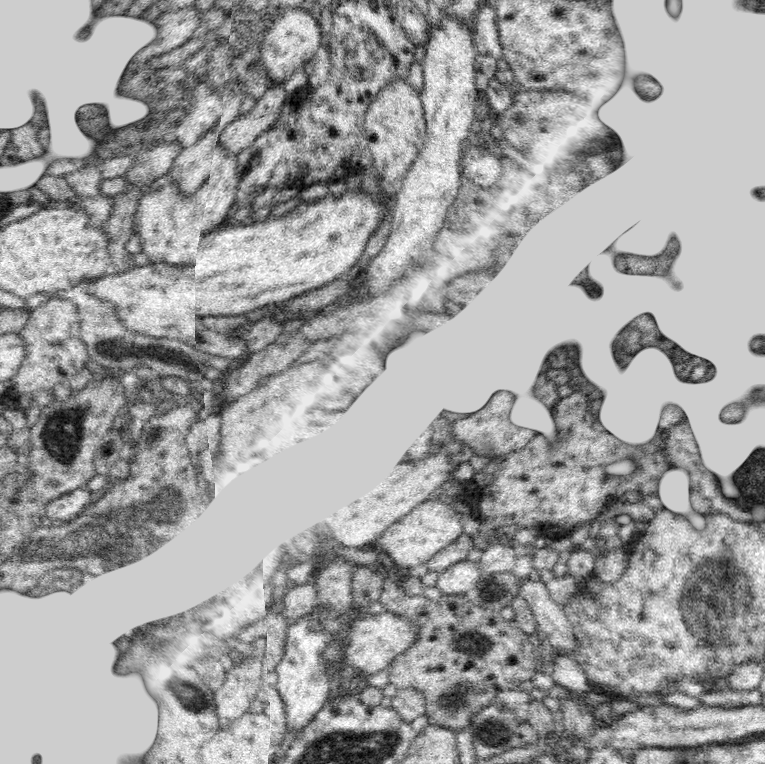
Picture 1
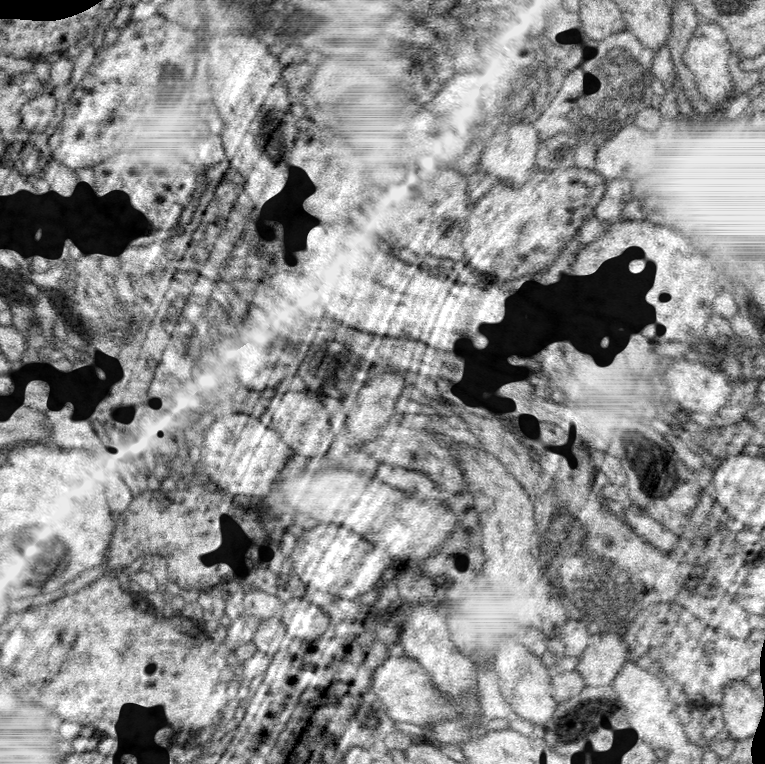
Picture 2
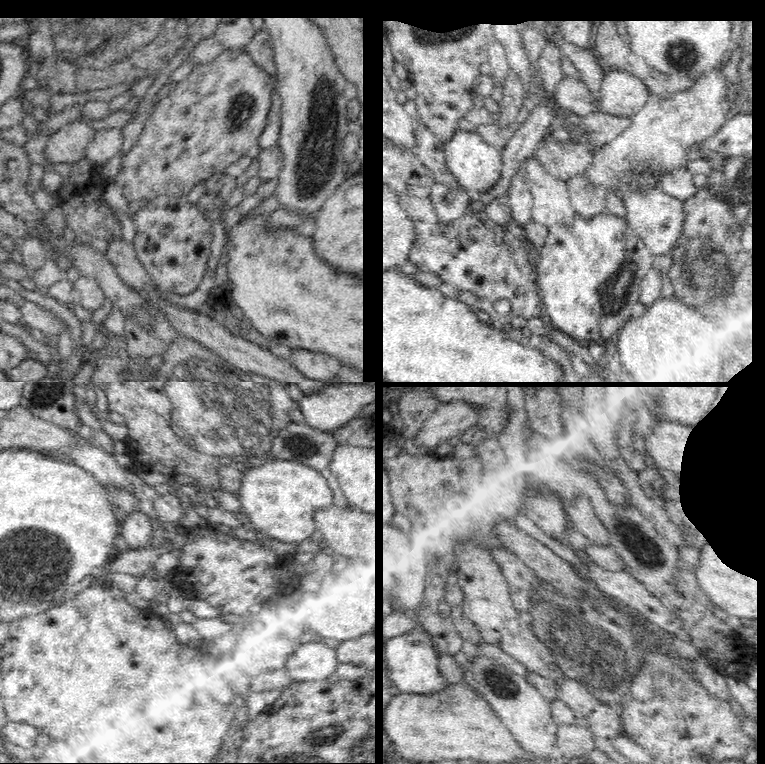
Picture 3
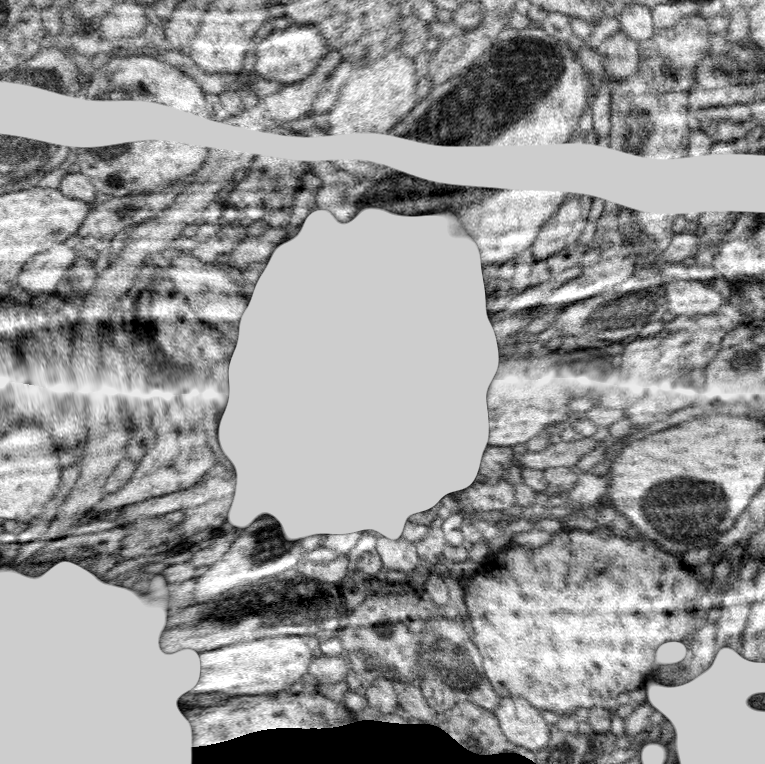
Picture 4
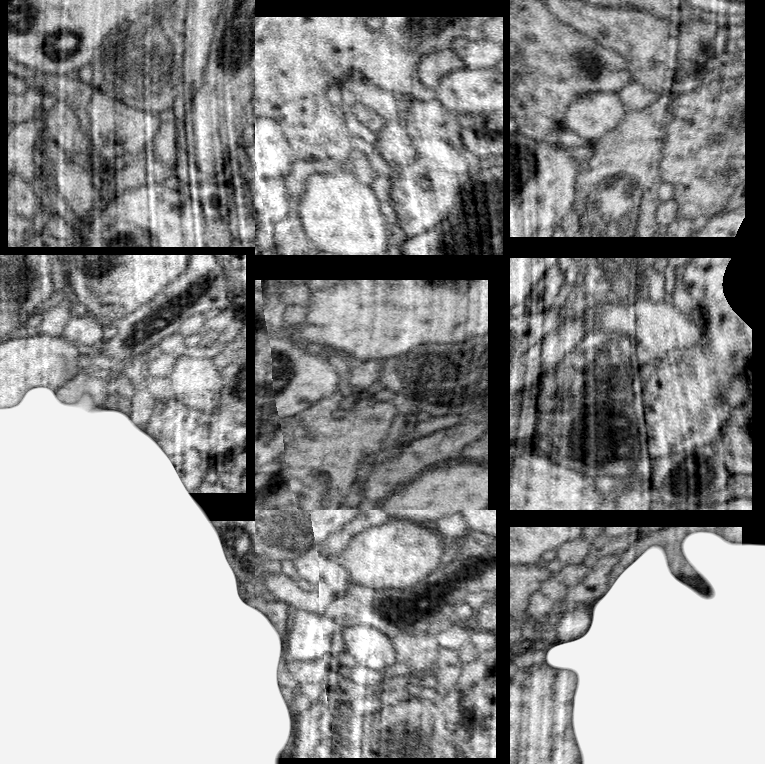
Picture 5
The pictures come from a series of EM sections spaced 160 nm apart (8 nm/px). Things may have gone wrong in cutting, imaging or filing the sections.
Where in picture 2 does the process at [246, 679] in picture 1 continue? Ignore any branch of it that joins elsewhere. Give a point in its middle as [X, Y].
[525, 686]

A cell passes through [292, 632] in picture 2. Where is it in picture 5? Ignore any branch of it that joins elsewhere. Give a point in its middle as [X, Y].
[369, 647]

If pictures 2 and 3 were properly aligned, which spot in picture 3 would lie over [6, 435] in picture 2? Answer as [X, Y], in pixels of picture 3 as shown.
[1, 438]

